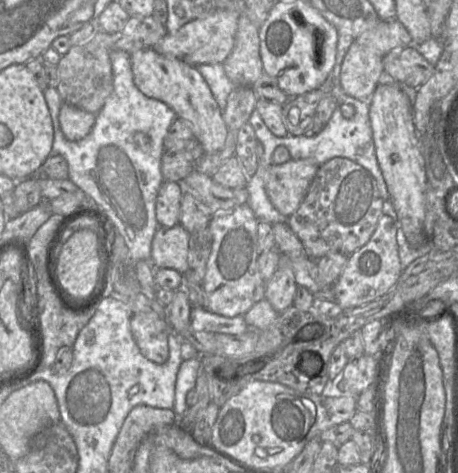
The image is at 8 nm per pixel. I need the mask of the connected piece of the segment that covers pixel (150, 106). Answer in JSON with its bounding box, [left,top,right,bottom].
[44,50,178,263]

